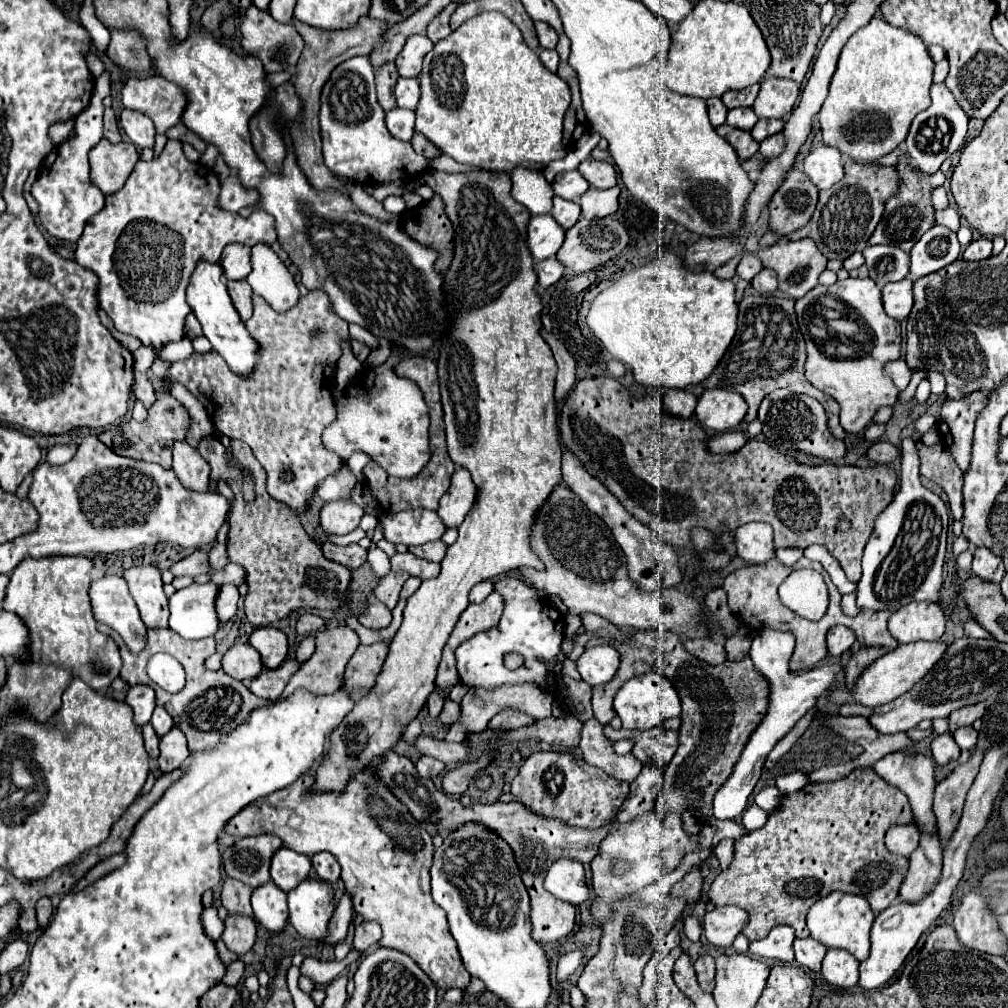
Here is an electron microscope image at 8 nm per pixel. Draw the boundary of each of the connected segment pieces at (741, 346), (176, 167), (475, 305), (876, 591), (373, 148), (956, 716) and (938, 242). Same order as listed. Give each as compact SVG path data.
M749 295L739 303L739 321L737 321L737 333L725 351L723 359L717 363L713 373L703 381L705 389L733 389L741 393L749 405L749 411L745 415L745 423L751 423L757 419L757 409L763 397L769 391L775 391L779 387L785 387L795 393L807 393L815 397L825 413L827 413L827 427L833 433L833 437L843 439L843 427L839 425L839 405L833 401L833 397L827 397L827 393L821 393L803 375L803 363L805 363L805 339L797 325L797 315L793 309L793 299L775 297L775 295Z
M167 141L161 157L151 163L139 159L123 189L107 195L105 207L87 221L85 231L77 241L75 261L97 273L101 309L113 319L115 329L133 335L143 345L155 349L181 341L185 337L185 317L191 311L185 301L185 287L189 285L189 275L197 259L205 257L211 263L217 263L223 247L229 243L253 247L259 241L277 241L277 231L273 229L273 217L269 217L269 213L255 209L249 217L241 217L239 213L225 211L219 207L219 191L221 183L213 169L207 171L205 165L199 165L197 171L197 163L185 159L181 141Z
M427 171L423 175L427 185L441 195L445 213L455 229L453 259L449 269L443 273L445 309L449 319L447 331L439 339L437 375L445 411L449 457L455 465L461 465L471 473L473 483L477 485L477 497L473 509L459 525L457 541L447 547L439 577L423 581L409 597L403 611L403 623L389 645L389 655L381 675L377 677L377 685L355 705L337 731L333 731L331 747L315 773L317 781L313 789L321 791L343 791L353 773L393 749L403 729L423 709L423 703L435 689L441 651L469 603L471 587L489 577L513 571L515 567L543 569L543 563L529 547L529 529L537 507L541 507L561 481L561 445L555 427L557 409L553 397L557 365L547 341L541 337L543 325L539 315L543 305L535 291L537 277L533 271L533 255L527 249L527 223L531 213L511 197L511 177L507 173L467 171L449 175Z
M913 439L901 441L901 475L899 475L899 491L893 501L883 509L883 513L875 519L875 531L865 547L863 555L863 577L857 583L857 607L859 609L899 609L909 601L933 601L941 603L941 571L945 559L945 543L947 543L947 507L939 495L927 489L919 477L919 457L915 451Z
M353 57L335 67L321 93L321 137L325 165L357 183L383 183L407 177L415 179L427 169L427 159L413 151L411 143L395 139L385 127L385 113L375 95L375 73L369 57Z
M977 703L977 705L969 705L969 707L961 707L957 711L953 711L949 715L949 733L953 735L955 729L965 727L965 725L973 725L975 719L983 717L985 713L985 703Z
M943 225L931 227L911 249L911 275L925 277L953 263L961 253L957 235Z

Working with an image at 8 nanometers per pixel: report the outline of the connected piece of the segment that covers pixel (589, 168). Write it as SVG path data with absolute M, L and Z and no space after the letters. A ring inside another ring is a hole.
M585 159L579 165L579 171L589 181L589 185L597 187L597 189L609 189L609 187L613 187L617 183L615 169L609 163L605 163L605 161Z

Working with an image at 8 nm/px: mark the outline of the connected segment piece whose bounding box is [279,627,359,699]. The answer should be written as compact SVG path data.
M329 627L327 631L325 629L317 631L315 633L315 653L313 653L313 657L305 665L299 667L297 675L293 675L293 679L285 687L285 693L279 699L289 697L299 687L305 687L313 695L331 695L331 693L335 693L339 689L341 681L343 681L345 665L351 659L351 655L355 653L357 645L359 645L359 637L349 627Z

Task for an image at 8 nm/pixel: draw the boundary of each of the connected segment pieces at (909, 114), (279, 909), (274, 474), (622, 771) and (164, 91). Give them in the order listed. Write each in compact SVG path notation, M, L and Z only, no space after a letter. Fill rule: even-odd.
M873 17L869 25L861 27L845 43L841 51L837 71L829 85L829 95L819 111L823 143L837 147L845 157L857 163L877 161L879 157L891 153L895 147L899 147L905 141L909 133L909 121L913 121L913 117L919 111L929 107L931 83L933 83L933 59L921 37L901 27L889 25L883 19Z
M269 881L269 885L261 885L253 889L251 905L257 921L269 929L271 933L281 933L287 923L287 895Z
M321 289L307 291L301 295L297 305L285 313L277 313L263 297L253 295L253 317L245 321L249 335L261 345L261 353L257 353L257 365L249 377L237 377L215 351L205 355L193 353L183 361L175 361L169 367L167 377L163 379L165 389L169 391L173 383L181 383L187 387L205 407L215 429L229 439L239 439L247 443L267 473L267 493L277 501L287 503L293 511L303 511L307 499L313 495L313 489L327 475L335 473L341 465L341 459L335 453L329 453L325 445L321 445L321 433L335 421L335 363L341 357L341 341L349 335L347 321L341 321L329 309L329 297L321 293Z
M591 719L583 725L579 747L583 751L583 759L589 761L589 765L595 765L603 769L607 775L617 777L621 781L631 783L643 769L641 761L637 761L631 753L629 755L615 753L613 743L603 735L601 723L597 719Z
M159 75L145 79L129 77L123 87L123 107L145 113L153 119L157 133L165 133L183 117L187 97L179 85Z

